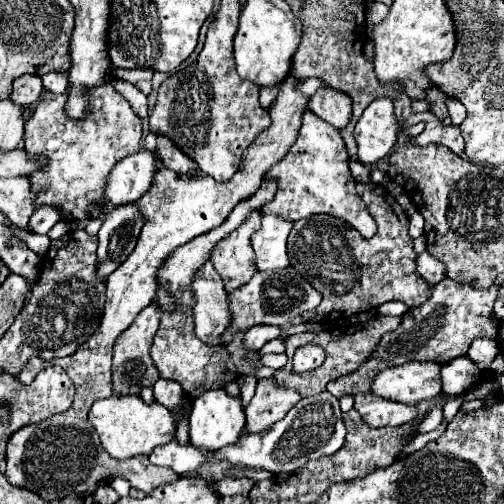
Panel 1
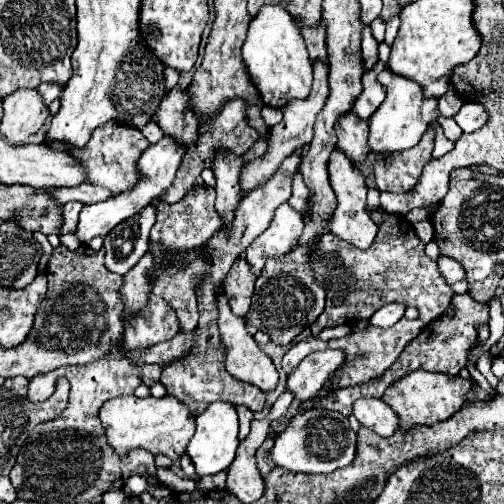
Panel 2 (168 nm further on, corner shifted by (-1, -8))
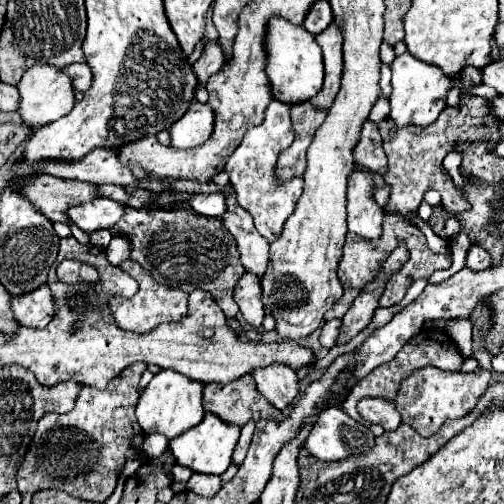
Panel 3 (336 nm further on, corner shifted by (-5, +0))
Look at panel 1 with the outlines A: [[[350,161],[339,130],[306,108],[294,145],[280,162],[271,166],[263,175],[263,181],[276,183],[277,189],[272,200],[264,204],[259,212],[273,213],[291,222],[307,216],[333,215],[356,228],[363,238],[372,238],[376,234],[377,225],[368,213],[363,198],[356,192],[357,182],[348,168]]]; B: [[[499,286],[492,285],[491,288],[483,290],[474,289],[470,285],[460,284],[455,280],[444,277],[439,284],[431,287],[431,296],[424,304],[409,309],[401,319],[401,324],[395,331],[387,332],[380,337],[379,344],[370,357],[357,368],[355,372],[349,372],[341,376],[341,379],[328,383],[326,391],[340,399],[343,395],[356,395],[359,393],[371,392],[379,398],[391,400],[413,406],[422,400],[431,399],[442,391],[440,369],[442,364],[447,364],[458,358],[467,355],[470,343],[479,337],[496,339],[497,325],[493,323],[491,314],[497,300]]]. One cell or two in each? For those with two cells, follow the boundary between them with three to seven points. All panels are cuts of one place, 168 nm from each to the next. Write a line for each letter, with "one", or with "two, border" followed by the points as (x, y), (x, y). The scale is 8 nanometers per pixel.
A: one
B: two, border (440, 365), (430, 360), (413, 359), (390, 366), (383, 369), (371, 381), (369, 390)

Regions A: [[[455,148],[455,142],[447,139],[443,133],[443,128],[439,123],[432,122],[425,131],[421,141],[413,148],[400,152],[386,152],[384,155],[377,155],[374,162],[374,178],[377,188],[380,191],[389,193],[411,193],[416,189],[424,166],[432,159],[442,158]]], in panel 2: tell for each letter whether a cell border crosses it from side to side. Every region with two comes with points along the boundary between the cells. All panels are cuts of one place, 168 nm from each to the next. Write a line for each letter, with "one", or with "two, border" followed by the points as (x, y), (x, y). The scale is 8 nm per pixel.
A: two, border (428, 129), (434, 133), (433, 147), (430, 152), (432, 158)

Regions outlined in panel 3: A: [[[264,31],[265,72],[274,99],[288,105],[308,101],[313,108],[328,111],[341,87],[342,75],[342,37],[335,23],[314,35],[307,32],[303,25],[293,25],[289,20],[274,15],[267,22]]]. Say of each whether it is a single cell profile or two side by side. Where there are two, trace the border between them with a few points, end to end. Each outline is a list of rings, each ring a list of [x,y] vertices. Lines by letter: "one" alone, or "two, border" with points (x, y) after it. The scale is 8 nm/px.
A: two, border (314, 35), (315, 42), (321, 50), (323, 80), (318, 92), (308, 101)

